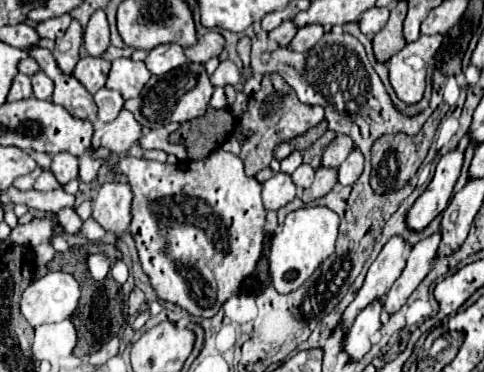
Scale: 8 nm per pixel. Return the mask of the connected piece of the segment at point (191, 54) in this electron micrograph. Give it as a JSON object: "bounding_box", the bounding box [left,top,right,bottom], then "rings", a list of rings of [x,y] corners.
{"bounding_box":[186,32,224,64],"rings":[[[206,32],[198,38],[198,42],[186,48],[186,58],[198,64],[206,64],[210,58],[218,56],[224,48],[224,38],[218,32]]]}

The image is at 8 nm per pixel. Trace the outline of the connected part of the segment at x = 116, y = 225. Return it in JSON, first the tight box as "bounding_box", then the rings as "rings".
{"bounding_box":[92,182,132,236],"rings":[[[108,182],[100,188],[94,200],[92,218],[100,226],[104,226],[104,230],[122,236],[130,224],[130,202],[132,202],[132,192],[128,184]]]}

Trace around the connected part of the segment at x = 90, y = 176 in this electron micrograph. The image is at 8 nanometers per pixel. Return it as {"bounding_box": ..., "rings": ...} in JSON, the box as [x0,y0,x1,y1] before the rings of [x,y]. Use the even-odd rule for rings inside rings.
{"bounding_box":[79,148,104,183],"rings":[[[92,148],[79,157],[79,179],[84,183],[92,183],[96,180],[98,170],[104,163],[102,160],[92,158]]]}

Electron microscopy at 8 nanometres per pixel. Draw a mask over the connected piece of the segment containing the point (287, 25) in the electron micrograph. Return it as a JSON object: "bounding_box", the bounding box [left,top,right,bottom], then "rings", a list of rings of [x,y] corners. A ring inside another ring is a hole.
{"bounding_box":[270,20,298,46],"rings":[[[286,20],[270,32],[270,38],[276,40],[280,46],[288,46],[292,42],[292,38],[296,36],[296,32],[298,32],[298,26],[294,24],[294,20]]]}

